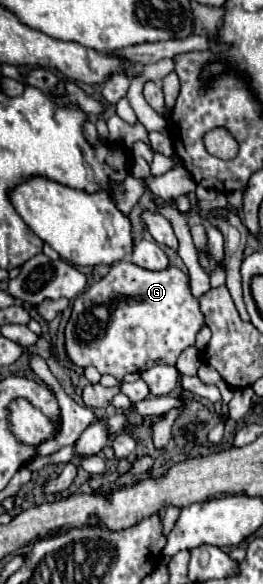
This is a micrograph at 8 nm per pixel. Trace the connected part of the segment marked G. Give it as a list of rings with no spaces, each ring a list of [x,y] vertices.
[[[118,261],[110,267],[108,275],[98,283],[80,293],[72,305],[72,315],[64,329],[64,347],[68,359],[80,367],[96,367],[102,375],[108,373],[118,381],[124,379],[126,373],[142,373],[156,363],[176,365],[178,355],[194,345],[194,337],[198,329],[204,325],[204,315],[200,311],[198,299],[192,297],[188,275],[176,267],[168,267],[164,271],[148,271],[130,261]]]

